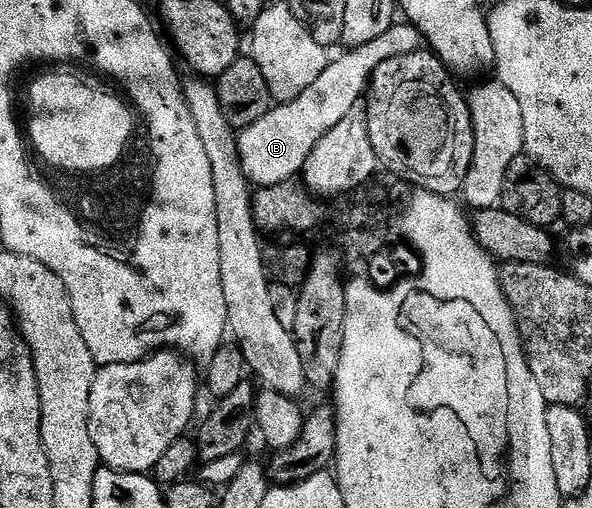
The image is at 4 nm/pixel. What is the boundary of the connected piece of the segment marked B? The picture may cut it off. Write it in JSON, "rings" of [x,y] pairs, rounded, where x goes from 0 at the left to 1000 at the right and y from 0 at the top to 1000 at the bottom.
{"rings":[[[691,43],[677,45],[660,45],[659,55],[642,67],[642,75],[628,75],[628,83],[615,91],[579,100],[579,110],[566,118],[563,112],[541,154],[534,154],[534,161],[527,161],[514,185],[497,197],[465,203],[456,220],[446,224],[446,232],[400,262],[402,317],[424,364],[444,370],[495,356],[517,323],[527,287],[534,287],[534,280],[541,280],[541,272],[561,256],[568,240],[593,226],[603,215],[598,213],[603,205],[606,211],[635,130],[655,114],[696,106],[715,93],[711,67]]]}

